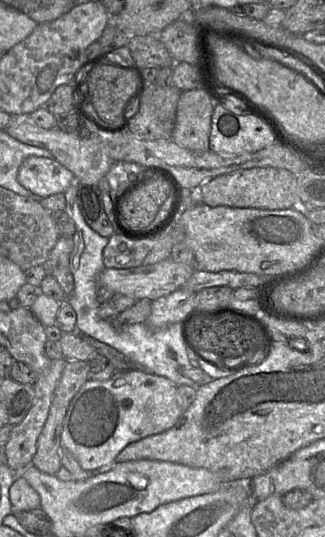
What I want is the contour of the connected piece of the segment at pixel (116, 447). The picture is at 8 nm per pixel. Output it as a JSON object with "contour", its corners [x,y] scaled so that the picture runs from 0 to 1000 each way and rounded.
{"contour":[[[409,683],[354,691],[332,708],[268,708],[218,745],[194,786],[188,825],[249,872],[292,877],[354,862],[360,847],[400,825],[529,797],[560,773],[542,743],[545,717],[526,708]]]}

